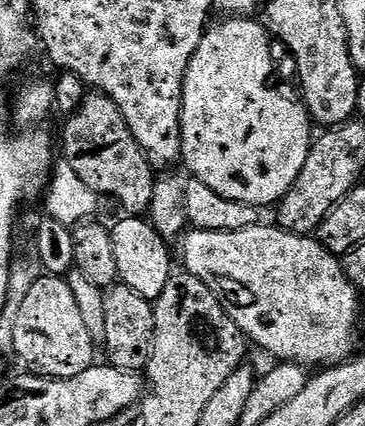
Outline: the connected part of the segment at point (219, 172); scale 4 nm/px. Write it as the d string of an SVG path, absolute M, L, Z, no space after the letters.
M222 19L219 25L211 24L203 33L200 43L196 47L196 53L190 57L186 76L182 79L182 156L181 160L191 169L197 180L204 182L216 195L224 195L224 199L239 201L245 205L257 205L259 207L277 206L287 191L296 183L300 171L304 167L304 159L308 159L312 144L312 122L306 106L297 96L289 97L278 89L270 86L270 76L274 73L274 61L270 58L271 38L261 24L254 19Z

